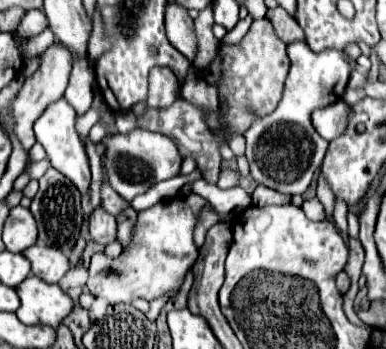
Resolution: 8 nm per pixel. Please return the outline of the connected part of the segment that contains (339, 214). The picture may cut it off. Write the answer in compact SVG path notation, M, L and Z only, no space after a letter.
M336 202L336 210L334 210L334 224L338 226L338 230L342 232L344 238L348 238L348 222L346 222L346 216L348 216L348 206L344 202Z

